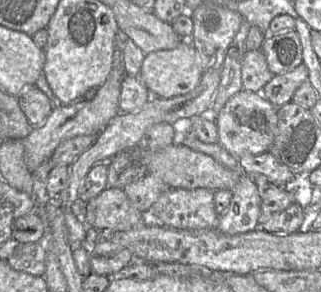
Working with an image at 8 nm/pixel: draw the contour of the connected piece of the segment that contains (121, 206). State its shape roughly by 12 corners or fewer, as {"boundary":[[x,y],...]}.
{"boundary":[[108,186],[85,206],[98,231],[128,231],[141,213],[123,189]]}

